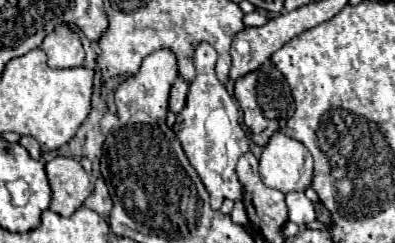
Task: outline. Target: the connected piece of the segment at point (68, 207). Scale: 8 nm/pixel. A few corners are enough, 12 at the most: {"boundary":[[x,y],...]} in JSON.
{"boundary":[[75,158],[45,166],[51,210],[71,216],[93,192],[93,180]]}

